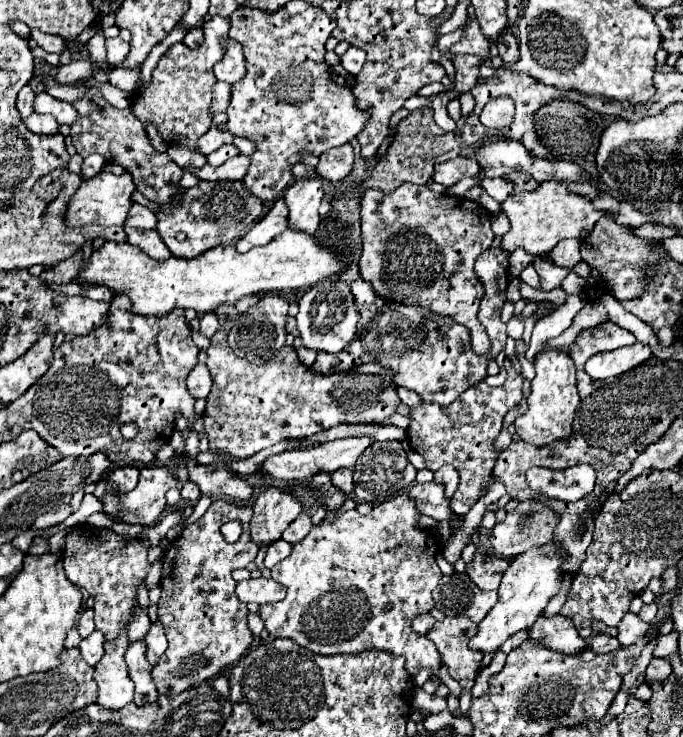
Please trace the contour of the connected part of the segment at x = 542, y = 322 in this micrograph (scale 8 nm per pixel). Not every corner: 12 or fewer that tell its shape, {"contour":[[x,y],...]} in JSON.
{"contour":[[582,292],[536,320],[526,359],[534,362],[542,344],[572,325],[588,304]]}

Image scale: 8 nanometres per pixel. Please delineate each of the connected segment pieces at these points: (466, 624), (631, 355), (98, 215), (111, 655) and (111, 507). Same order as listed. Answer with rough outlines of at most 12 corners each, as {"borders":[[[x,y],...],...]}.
{"borders":[[[438,620],[426,634],[448,674],[476,680],[484,654],[468,646],[476,622]],[[640,342],[594,354],[586,362],[592,380],[632,370],[652,356]],[[130,172],[88,178],[68,202],[68,226],[124,226]],[[126,632],[106,642],[94,668],[96,704],[120,710],[134,700]],[[164,466],[140,470],[138,486],[108,492],[104,512],[152,526],[176,476]]]}

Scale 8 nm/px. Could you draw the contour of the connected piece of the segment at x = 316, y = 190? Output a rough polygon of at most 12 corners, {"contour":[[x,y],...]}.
{"contour":[[314,172],[296,180],[284,200],[290,228],[314,234],[324,180]]}

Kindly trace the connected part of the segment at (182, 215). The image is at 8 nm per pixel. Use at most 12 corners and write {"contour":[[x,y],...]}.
{"contour":[[200,182],[158,210],[176,258],[236,244],[264,216],[242,182]]}

